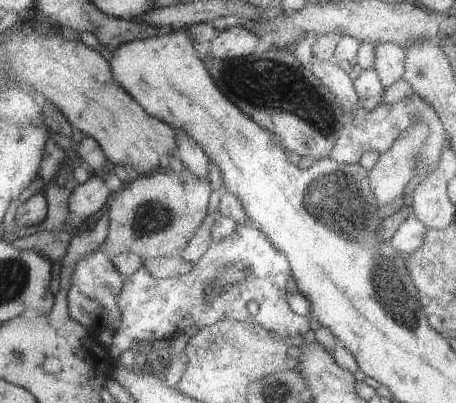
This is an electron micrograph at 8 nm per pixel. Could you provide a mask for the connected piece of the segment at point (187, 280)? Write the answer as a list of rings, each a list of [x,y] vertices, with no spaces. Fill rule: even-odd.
[[[224,194],[219,210],[222,217],[236,220],[239,228],[222,242],[214,241],[192,272],[184,276],[157,278],[143,267],[127,278],[117,299],[122,320],[108,347],[116,365],[120,354],[129,350],[132,342],[151,340],[166,343],[188,330],[194,336],[202,328],[227,319],[256,324],[278,338],[309,334],[308,317],[302,320],[295,312],[290,312],[290,304],[286,304],[284,288],[291,272],[287,256],[256,228],[244,226],[248,214],[236,194]],[[252,280],[260,282],[264,288],[252,288],[258,286],[252,284]]]

